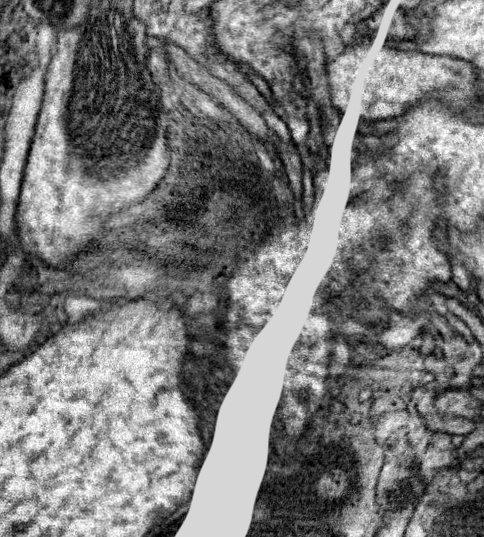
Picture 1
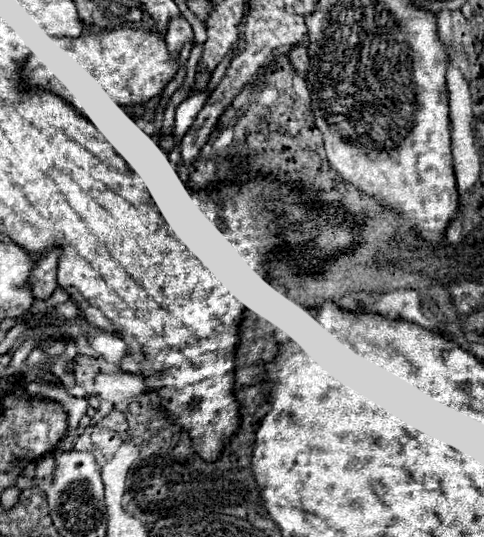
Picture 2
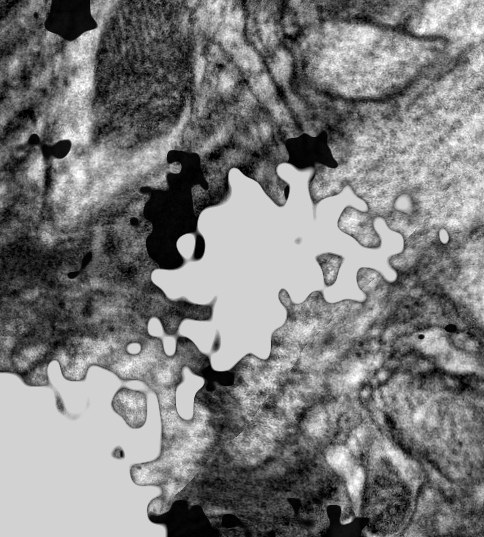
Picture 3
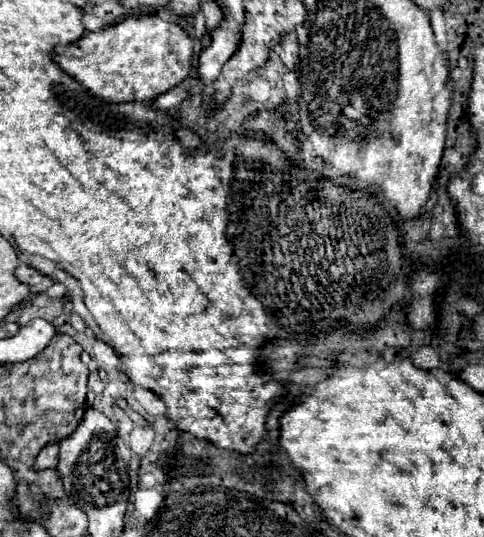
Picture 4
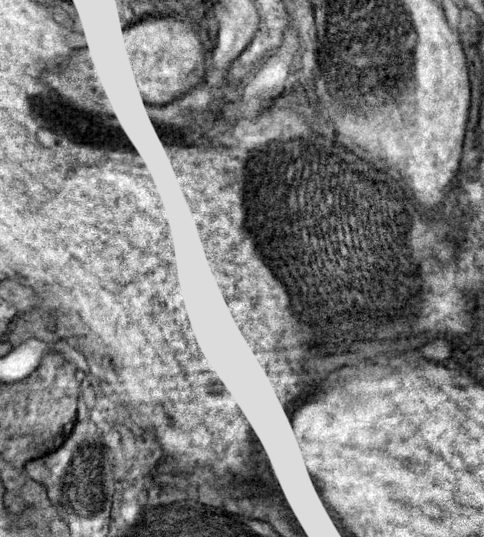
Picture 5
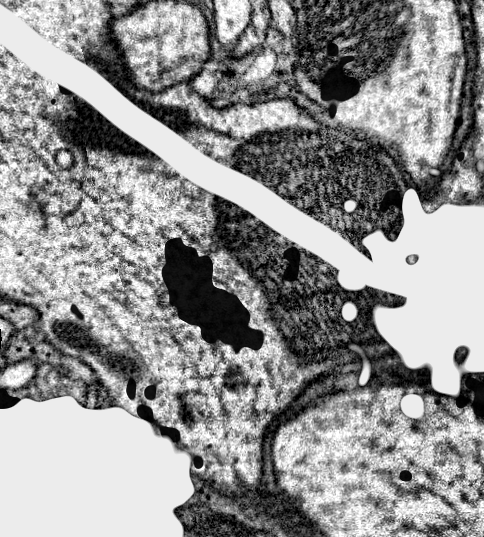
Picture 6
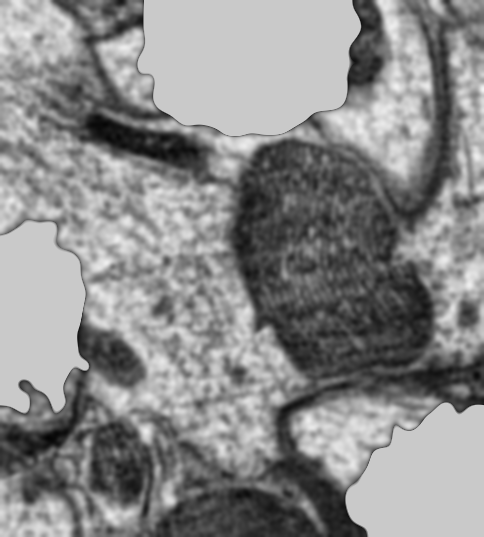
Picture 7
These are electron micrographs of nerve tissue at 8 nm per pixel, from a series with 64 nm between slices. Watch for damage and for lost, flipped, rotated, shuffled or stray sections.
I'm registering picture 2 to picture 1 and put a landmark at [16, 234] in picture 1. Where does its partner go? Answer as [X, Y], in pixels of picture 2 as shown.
[462, 223]

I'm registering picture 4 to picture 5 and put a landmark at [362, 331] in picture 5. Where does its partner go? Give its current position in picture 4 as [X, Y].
[348, 344]

